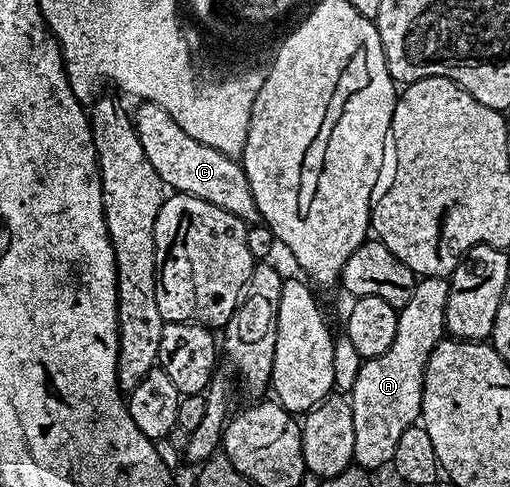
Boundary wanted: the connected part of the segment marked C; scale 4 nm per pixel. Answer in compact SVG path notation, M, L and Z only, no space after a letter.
M158 103L136 104L137 112L132 112L133 128L137 131L139 145L143 145L143 153L147 153L147 161L155 168L155 173L165 182L166 188L182 195L199 197L211 205L219 205L219 209L227 209L235 217L252 225L258 222L255 197L251 193L251 185L245 176L245 169L234 156L219 153L211 149L211 145L203 145L195 141L195 137L187 137L177 122L169 116L167 109Z

